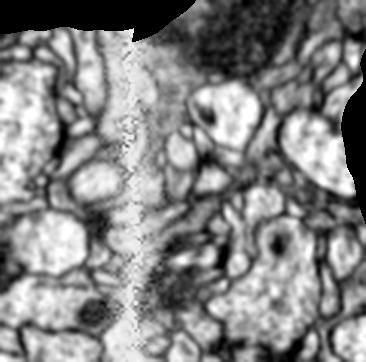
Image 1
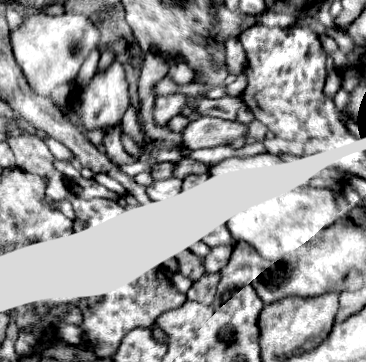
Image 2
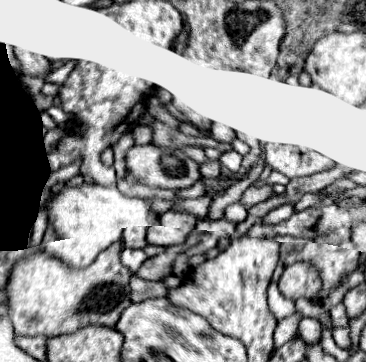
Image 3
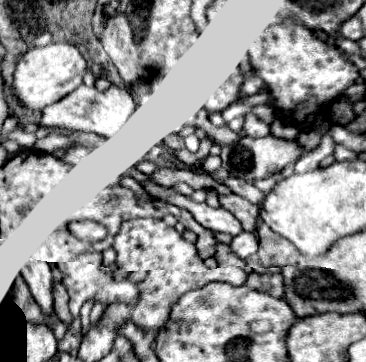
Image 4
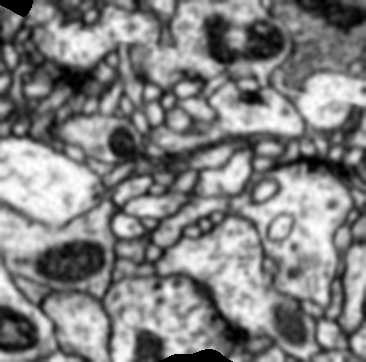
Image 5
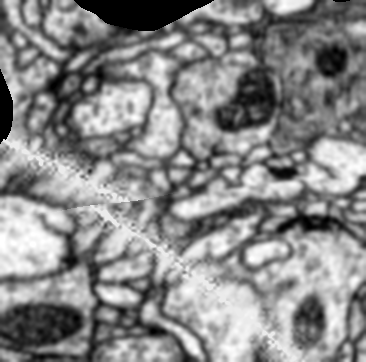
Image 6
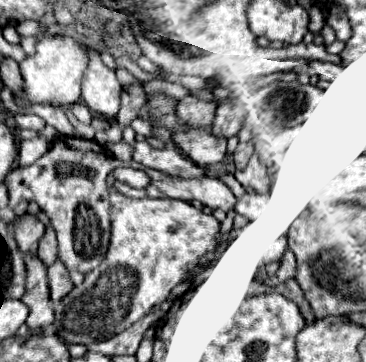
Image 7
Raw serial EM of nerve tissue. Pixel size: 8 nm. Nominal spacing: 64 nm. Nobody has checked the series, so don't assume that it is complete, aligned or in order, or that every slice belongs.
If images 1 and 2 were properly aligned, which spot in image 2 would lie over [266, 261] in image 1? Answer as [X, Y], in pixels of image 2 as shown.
[40, 201]

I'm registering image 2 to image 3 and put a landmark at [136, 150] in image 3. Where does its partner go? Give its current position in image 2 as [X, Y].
[242, 124]

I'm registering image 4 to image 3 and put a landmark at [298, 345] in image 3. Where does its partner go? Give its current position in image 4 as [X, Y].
[113, 323]

